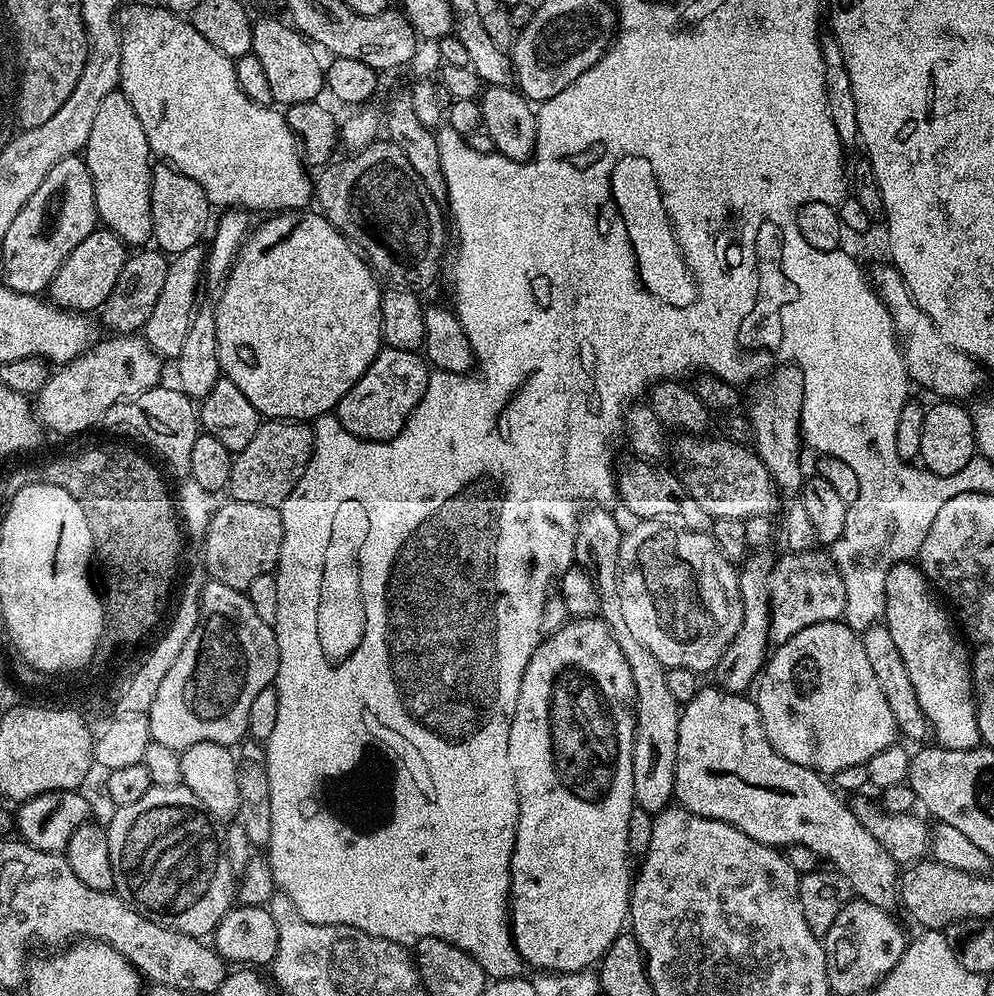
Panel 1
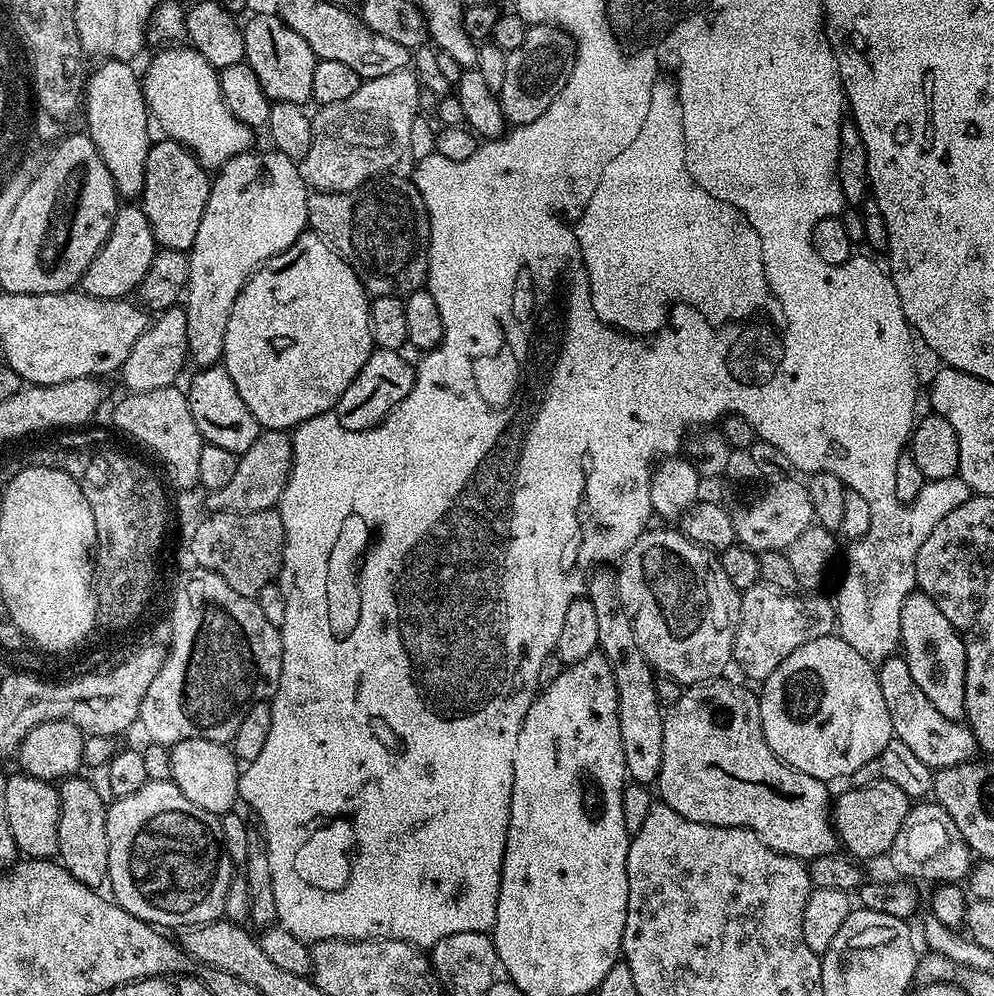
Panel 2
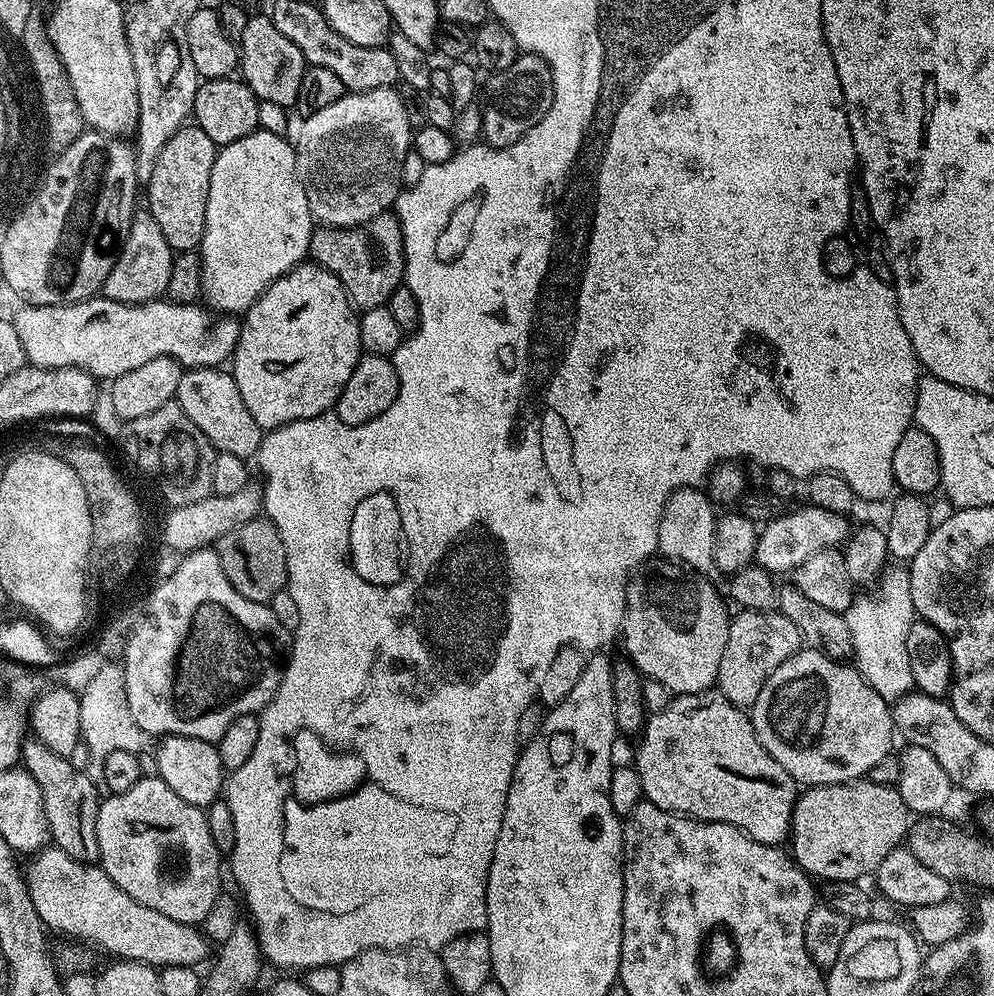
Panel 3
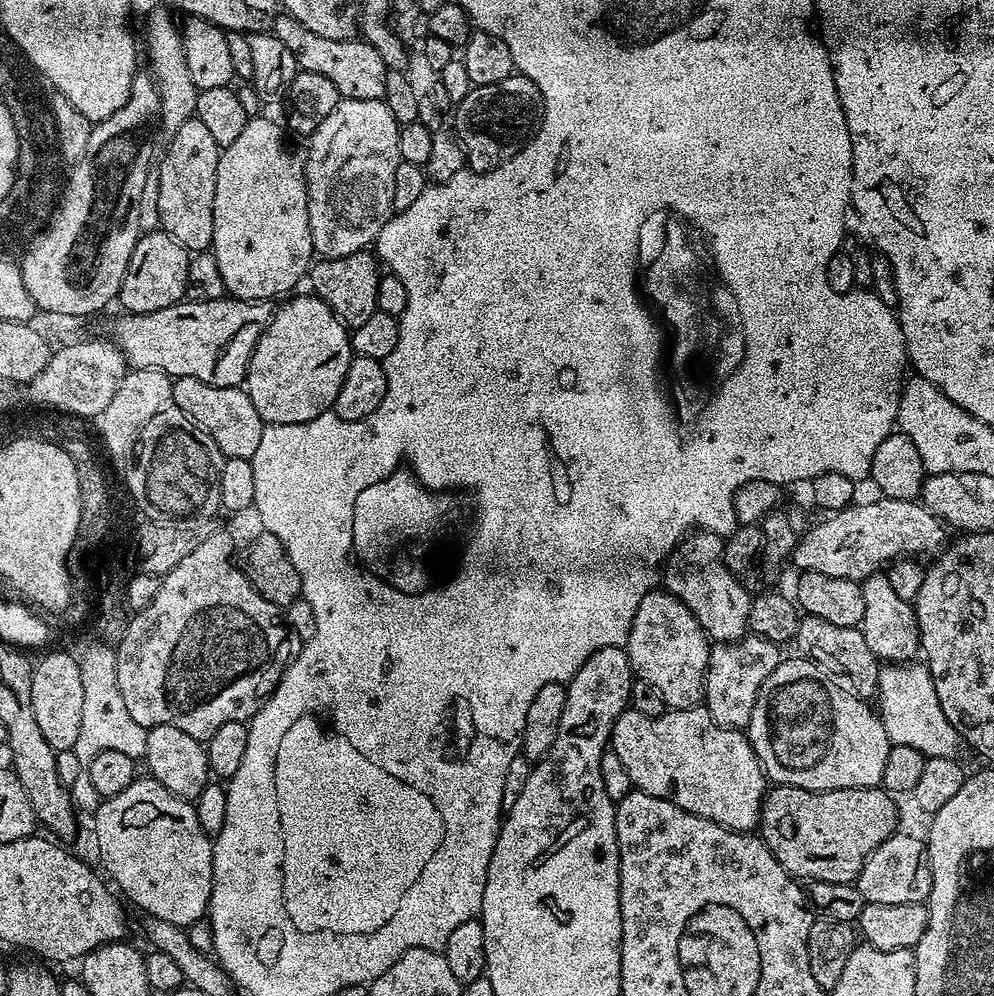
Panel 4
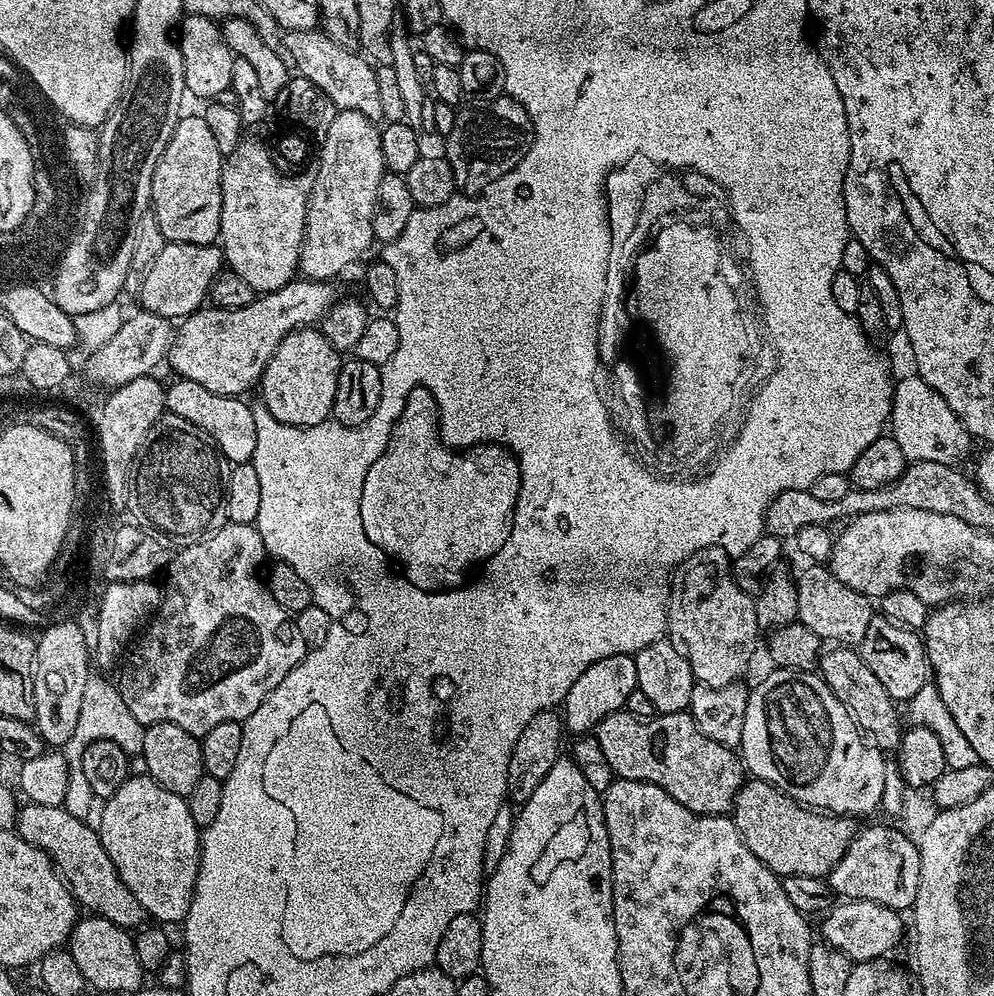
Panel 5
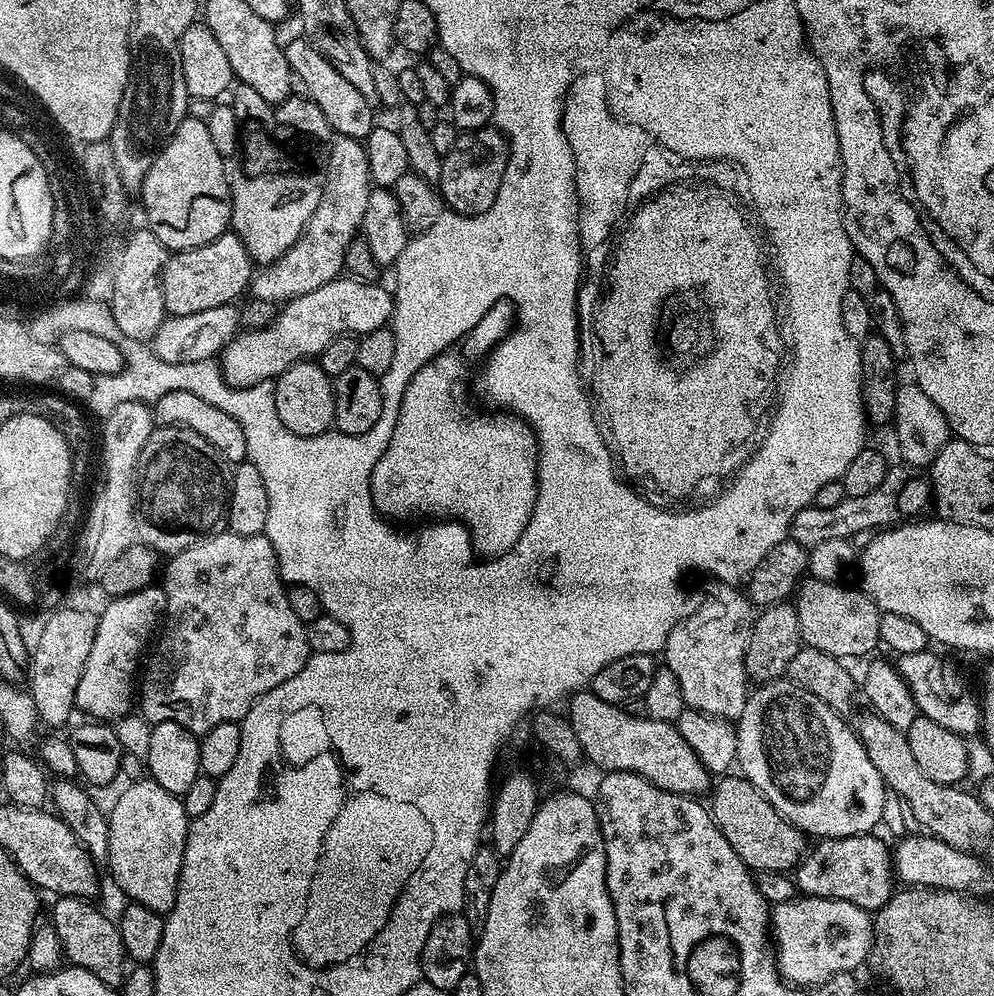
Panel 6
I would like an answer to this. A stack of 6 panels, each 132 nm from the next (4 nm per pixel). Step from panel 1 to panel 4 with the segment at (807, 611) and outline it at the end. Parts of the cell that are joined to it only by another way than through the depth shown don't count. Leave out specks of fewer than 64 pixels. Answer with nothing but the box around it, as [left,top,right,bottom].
[703,634,782,729]

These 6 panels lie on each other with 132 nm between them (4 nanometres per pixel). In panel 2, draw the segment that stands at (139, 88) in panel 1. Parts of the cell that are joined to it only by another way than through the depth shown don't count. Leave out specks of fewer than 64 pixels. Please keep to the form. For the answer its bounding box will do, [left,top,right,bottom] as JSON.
[142,46,253,170]

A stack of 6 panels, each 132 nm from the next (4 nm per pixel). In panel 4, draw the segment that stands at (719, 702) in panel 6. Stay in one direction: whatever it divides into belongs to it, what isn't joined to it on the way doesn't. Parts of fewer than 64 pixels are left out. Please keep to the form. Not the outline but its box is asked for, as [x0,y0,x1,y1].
[662,531,752,641]

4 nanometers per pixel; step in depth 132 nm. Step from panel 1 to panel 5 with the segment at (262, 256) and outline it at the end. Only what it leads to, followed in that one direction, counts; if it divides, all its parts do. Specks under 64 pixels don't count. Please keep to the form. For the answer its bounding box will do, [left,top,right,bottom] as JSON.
[258,327,341,428]

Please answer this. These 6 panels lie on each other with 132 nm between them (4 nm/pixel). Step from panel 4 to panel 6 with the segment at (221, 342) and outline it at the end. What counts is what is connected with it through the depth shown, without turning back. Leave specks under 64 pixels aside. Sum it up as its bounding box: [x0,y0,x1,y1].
[218,278,394,388]

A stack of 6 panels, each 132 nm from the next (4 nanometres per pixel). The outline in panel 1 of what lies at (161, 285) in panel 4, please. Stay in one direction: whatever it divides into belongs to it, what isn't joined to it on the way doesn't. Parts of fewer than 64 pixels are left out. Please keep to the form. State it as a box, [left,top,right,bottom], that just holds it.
[47,227,129,313]

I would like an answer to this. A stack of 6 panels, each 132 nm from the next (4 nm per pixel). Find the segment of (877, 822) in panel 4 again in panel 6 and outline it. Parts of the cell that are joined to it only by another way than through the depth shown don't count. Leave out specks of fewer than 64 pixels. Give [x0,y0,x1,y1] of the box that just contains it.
[710,775,805,873]

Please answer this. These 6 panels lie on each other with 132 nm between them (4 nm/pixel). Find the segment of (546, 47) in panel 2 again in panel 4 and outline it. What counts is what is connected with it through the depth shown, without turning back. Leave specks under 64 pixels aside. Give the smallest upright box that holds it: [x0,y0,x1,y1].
[454,74,544,172]

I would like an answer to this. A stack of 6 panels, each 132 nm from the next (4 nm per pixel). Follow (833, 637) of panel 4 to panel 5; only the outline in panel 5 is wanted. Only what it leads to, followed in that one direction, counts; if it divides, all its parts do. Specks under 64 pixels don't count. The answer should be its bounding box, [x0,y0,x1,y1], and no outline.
[818,646,902,753]

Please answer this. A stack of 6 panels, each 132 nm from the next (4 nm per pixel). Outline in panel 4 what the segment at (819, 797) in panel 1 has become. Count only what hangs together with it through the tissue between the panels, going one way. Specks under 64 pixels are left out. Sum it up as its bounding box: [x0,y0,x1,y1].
[610,706,766,833]

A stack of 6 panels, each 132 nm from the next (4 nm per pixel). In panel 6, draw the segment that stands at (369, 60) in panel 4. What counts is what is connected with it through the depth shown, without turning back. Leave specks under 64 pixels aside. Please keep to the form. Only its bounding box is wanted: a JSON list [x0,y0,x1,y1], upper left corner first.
[283,39,374,142]

